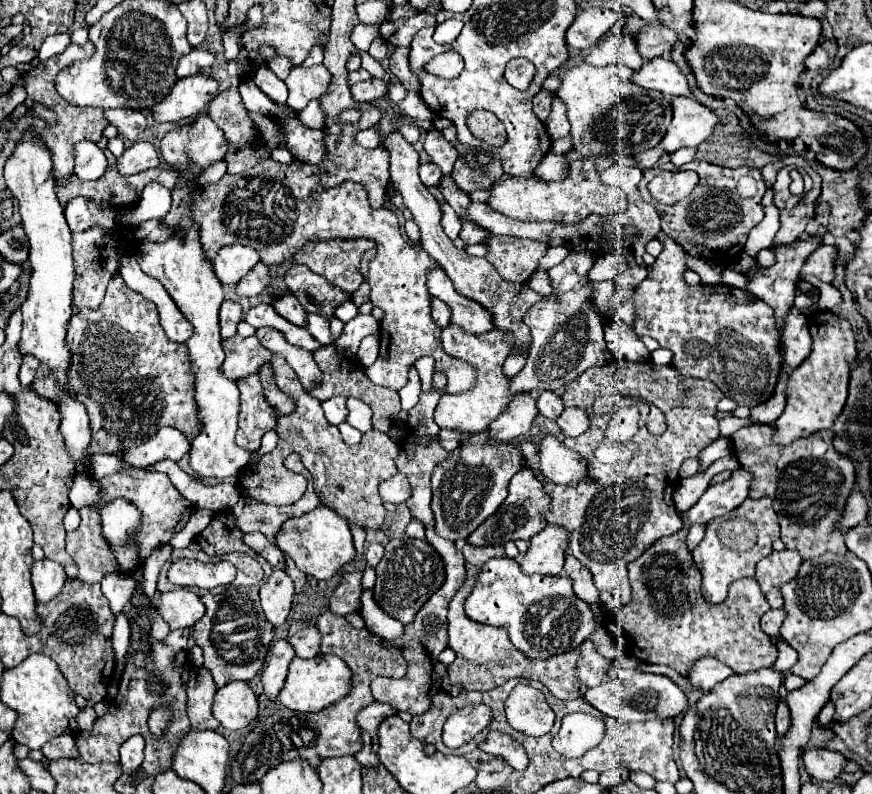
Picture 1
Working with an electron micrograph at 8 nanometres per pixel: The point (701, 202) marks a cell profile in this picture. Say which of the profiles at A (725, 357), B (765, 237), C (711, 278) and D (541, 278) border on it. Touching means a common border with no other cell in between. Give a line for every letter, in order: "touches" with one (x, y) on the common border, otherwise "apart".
A: touches (675, 242)
B: touches (749, 232)
C: touches (707, 261)
D: apart

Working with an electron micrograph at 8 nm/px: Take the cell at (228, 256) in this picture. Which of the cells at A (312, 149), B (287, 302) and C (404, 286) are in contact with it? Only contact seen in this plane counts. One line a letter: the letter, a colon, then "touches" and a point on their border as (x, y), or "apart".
A: apart
B: apart
C: touches (238, 243)

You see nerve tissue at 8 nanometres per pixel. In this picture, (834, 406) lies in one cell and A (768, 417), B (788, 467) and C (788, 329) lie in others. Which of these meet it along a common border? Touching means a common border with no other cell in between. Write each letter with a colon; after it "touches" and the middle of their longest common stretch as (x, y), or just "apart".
A: touches (783, 397)
B: touches (796, 439)
C: touches (810, 346)

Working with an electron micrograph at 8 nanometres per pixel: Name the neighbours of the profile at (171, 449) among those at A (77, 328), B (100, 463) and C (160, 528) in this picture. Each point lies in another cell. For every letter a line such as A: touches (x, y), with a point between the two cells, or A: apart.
A: touches (154, 434)
B: touches (121, 460)
C: touches (136, 467)

